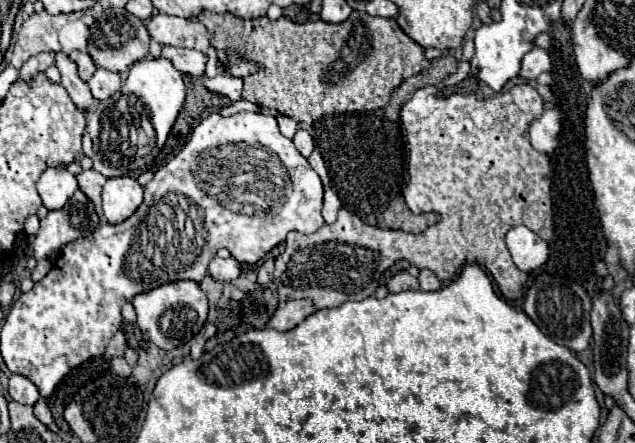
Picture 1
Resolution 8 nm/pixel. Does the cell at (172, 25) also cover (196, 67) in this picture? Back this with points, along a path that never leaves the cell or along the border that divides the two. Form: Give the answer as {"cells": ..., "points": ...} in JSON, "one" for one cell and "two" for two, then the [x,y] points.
{"cells":"two","points":[[162,46],[166,45],[191,48],[194,50],[199,50],[199,53],[206,55]]}

